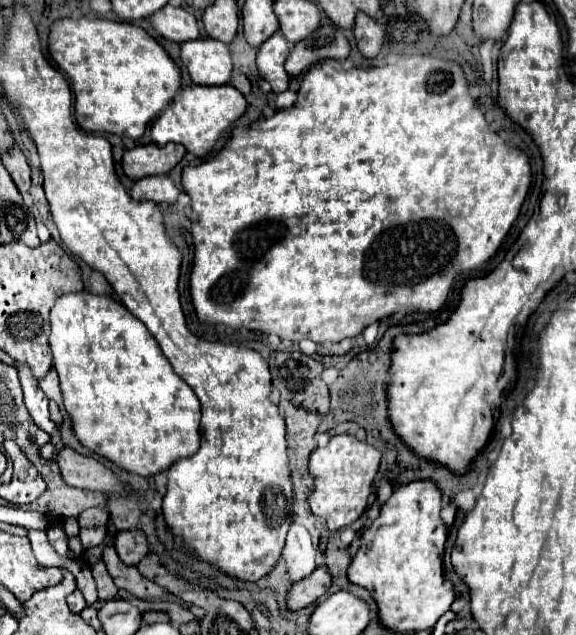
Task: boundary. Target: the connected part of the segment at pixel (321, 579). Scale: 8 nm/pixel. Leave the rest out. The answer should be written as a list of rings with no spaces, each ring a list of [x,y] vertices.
[[[318,567],[302,581],[296,581],[290,585],[288,595],[286,595],[286,607],[290,611],[304,609],[316,603],[320,597],[324,597],[328,587],[330,587],[330,573],[326,567]]]

